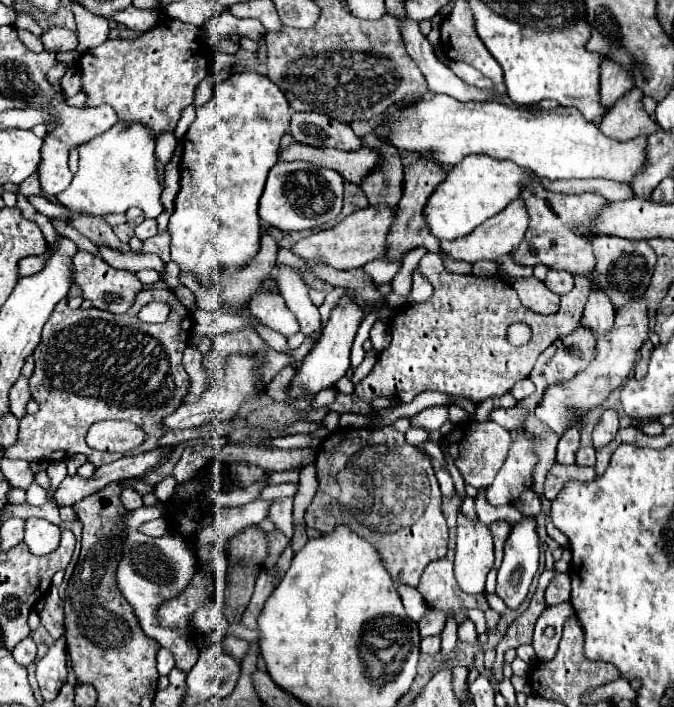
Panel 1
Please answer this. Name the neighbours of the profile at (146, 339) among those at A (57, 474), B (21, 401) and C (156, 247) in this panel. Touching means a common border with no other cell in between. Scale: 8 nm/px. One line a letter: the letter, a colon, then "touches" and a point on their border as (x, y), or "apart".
A: touches (56, 460)
B: touches (29, 389)
C: apart

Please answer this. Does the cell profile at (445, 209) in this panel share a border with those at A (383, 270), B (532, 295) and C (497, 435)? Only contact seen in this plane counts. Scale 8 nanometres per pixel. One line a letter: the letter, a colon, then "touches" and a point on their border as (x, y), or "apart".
A: apart
B: apart
C: apart

